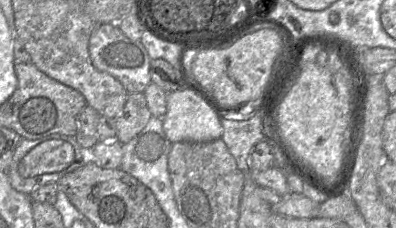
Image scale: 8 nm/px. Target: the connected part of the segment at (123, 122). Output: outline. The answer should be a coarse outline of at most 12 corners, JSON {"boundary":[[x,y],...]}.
{"boundary":[[129,93],[116,118],[116,140],[126,144],[152,114],[144,93]]}

